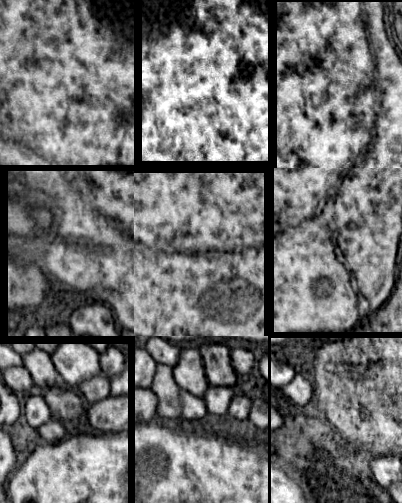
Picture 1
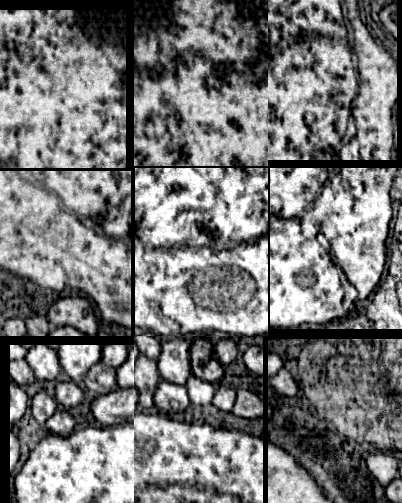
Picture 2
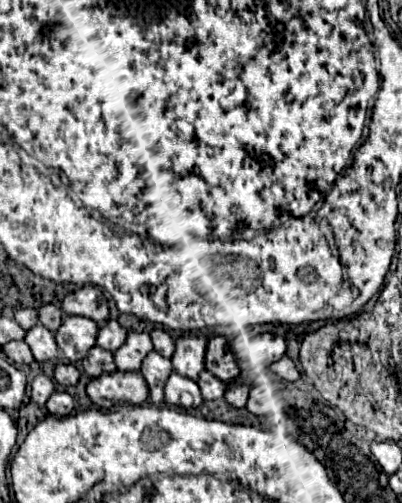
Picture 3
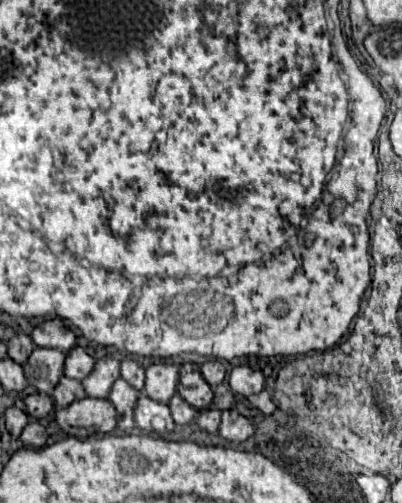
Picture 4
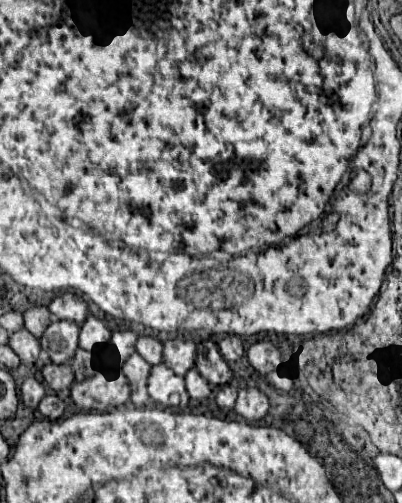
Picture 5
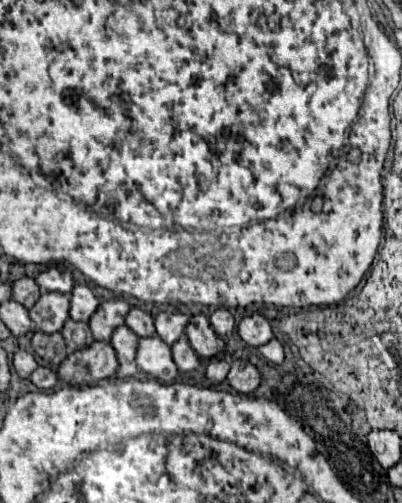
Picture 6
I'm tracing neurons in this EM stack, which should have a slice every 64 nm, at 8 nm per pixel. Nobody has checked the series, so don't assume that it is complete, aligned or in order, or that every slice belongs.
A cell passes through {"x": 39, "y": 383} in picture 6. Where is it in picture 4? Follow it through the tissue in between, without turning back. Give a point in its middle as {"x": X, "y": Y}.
{"x": 35, "y": 434}

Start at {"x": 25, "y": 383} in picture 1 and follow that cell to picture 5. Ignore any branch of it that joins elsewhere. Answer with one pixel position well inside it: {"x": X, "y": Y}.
{"x": 3, "y": 354}

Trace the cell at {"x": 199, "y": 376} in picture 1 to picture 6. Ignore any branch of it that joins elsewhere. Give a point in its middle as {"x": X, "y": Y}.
{"x": 169, "y": 326}

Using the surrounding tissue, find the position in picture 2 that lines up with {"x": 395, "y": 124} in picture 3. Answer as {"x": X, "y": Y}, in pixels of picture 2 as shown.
{"x": 381, "y": 124}

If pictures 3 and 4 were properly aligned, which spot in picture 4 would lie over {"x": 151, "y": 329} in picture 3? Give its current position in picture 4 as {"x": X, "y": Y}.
{"x": 122, "y": 359}

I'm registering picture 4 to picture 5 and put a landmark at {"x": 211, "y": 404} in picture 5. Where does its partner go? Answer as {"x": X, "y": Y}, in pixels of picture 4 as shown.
{"x": 194, "y": 427}

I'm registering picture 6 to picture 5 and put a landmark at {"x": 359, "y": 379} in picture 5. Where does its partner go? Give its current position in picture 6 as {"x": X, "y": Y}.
{"x": 350, "y": 353}

